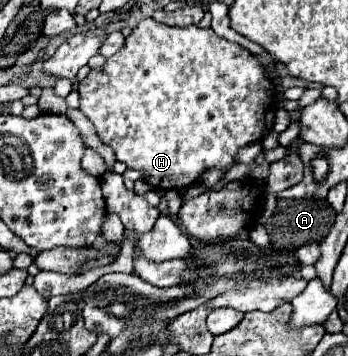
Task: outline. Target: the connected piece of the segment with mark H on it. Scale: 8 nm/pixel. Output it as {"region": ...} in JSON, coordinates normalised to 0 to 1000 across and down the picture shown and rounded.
{"region":[[[440,51],[405,56],[399,73],[365,101],[359,135],[342,140],[330,157],[319,157],[296,191],[284,191],[267,208],[256,208],[227,236],[221,258],[233,270],[233,315],[273,348],[284,388],[330,421],[342,455],[359,455],[365,472],[399,478],[411,489],[411,500],[440,528],[451,528],[451,534],[520,534],[520,528],[549,522],[560,506],[578,500],[583,483],[595,483],[606,472],[664,472],[664,466],[675,466],[675,433],[681,433],[681,421],[693,410],[721,404],[721,399],[756,393],[784,365],[790,315],[796,315],[796,264],[790,264],[790,247],[784,247],[779,225],[761,213],[756,191],[744,185],[744,163],[739,157],[727,157],[721,146],[710,146],[698,129],[624,101],[606,79],[583,84],[572,73],[543,73],[543,79],[480,73],[480,67],[445,62]]]}

